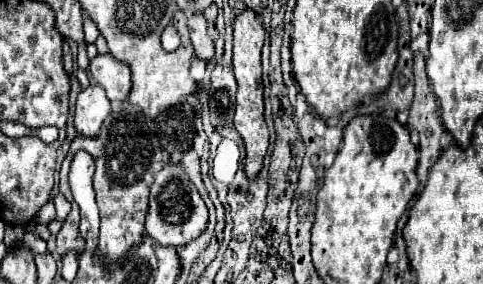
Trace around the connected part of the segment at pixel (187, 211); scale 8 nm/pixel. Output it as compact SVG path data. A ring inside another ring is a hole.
M167 163L157 175L149 191L149 211L145 221L145 231L161 245L179 247L187 241L199 237L207 225L207 207L197 193L195 185L189 181L181 163Z

